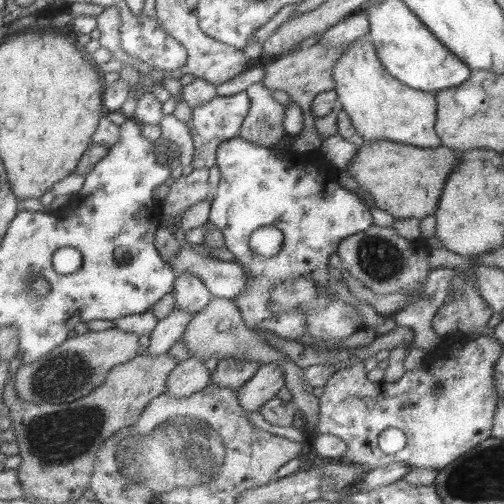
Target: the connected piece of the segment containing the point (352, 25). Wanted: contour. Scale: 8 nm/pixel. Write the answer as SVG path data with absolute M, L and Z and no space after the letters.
M359 10L325 30L319 35L319 41L316 44L321 47L339 47L359 37L367 36L368 32L369 21L365 17L365 10Z

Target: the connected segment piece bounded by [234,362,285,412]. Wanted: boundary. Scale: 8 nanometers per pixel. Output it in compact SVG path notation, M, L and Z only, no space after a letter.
M266 362L234 393L244 412L257 412L284 385L280 366L276 362Z

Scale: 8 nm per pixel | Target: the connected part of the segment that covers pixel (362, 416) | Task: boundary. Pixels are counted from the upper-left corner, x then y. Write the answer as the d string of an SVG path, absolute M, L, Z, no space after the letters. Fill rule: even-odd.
M478 336L459 350L447 350L447 358L405 370L395 382L367 381L363 363L336 371L318 391L318 419L312 431L339 437L346 446L343 458L353 465L374 469L400 462L412 469L443 470L464 452L493 436L491 427L498 396L492 374L502 345L492 336ZM391 427L401 430L406 441L399 452L385 454L377 448L377 437Z

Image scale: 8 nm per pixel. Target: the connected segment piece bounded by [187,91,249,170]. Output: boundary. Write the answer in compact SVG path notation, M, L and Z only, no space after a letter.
M244 91L233 96L216 95L210 102L191 107L191 120L187 122L187 125L193 143L193 160L190 163L194 168L208 170L216 164L215 155L219 144L238 136L240 124L248 108L249 98Z

